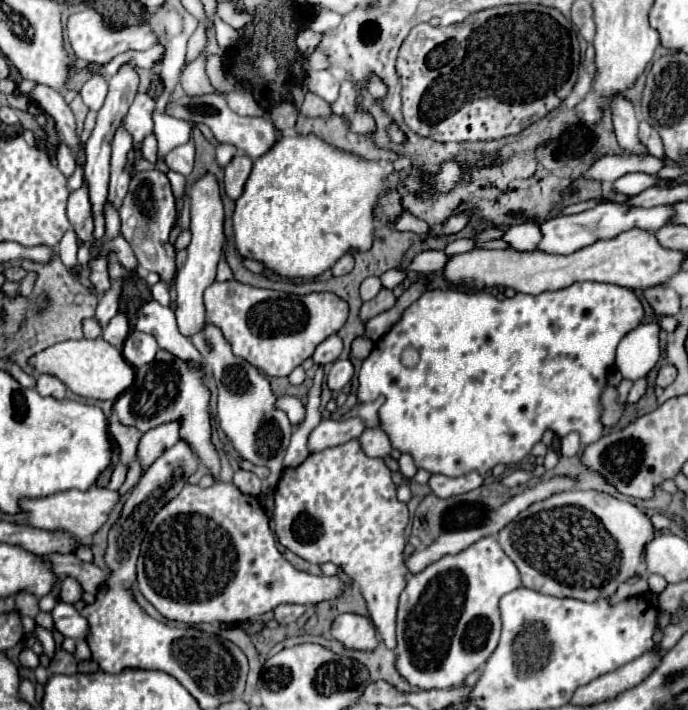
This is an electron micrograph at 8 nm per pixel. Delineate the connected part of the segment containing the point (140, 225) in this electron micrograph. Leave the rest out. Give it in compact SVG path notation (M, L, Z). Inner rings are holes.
M136 171L132 175L128 193L120 205L120 219L122 219L122 237L130 243L132 251L136 253L140 267L146 271L156 271L162 281L170 285L174 277L174 247L168 243L170 229L174 225L176 207L174 195L170 189L170 181L160 171Z

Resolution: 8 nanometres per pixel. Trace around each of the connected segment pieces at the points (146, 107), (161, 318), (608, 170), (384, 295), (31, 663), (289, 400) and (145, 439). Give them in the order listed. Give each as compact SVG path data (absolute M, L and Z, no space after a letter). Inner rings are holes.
M138 93L128 115L126 115L126 129L134 137L134 145L142 143L146 135L152 133L154 123L152 123L152 111L156 107L156 101L148 97L146 93Z
M158 301L144 303L138 311L136 329L156 337L160 349L172 353L174 357L180 357L188 363L194 361L196 367L204 365L200 353L196 353L196 347L190 343L190 339L178 331L176 317L170 307L162 307Z
M608 155L598 159L586 173L586 179L594 179L600 183L614 183L618 177L626 175L626 173L634 173L634 171L642 171L642 173L650 173L656 175L660 171L662 165L672 165L670 161L660 161L652 155Z
M382 289L372 301L368 301L368 303L362 305L360 317L362 317L362 321L368 321L368 319L372 319L372 317L376 317L376 315L380 315L384 311L388 311L394 303L396 303L394 293L390 289Z
M24 648L19 656L19 661L23 666L35 669L39 666L39 656L33 650Z
M278 395L276 397L276 409L284 411L288 415L288 421L292 427L298 427L306 417L306 407L298 397L292 395Z
M170 421L146 431L138 443L138 459L148 469L166 449L180 439L180 421Z

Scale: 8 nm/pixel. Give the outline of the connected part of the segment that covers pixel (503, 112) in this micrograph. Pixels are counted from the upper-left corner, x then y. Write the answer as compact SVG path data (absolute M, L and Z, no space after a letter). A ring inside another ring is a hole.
M504 5L504 7L492 7L492 9L486 9L486 11L474 13L468 19L464 19L462 23L454 23L454 25L448 25L448 27L432 27L428 23L420 23L408 33L408 37L404 39L404 43L400 47L398 59L396 59L396 73L398 73L400 85L402 85L400 95L402 95L404 123L414 133L418 133L422 137L430 137L434 141L442 141L442 143L504 139L508 135L516 135L520 131L524 131L528 125L536 123L546 113L556 109L572 93L574 83L578 79L578 65L580 65L580 47L578 47L576 31L574 31L572 23L558 9L552 9L552 7L544 7L544 5Z

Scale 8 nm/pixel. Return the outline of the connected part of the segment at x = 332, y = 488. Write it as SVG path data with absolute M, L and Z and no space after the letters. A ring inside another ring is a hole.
M358 439L346 441L344 445L328 447L318 453L310 453L298 467L286 467L276 489L274 489L274 531L282 547L308 563L324 565L332 561L340 567L356 585L366 599L370 619L384 643L396 647L396 607L398 597L404 591L408 569L404 565L404 531L408 527L408 507L396 499L396 485L384 459L368 457Z

